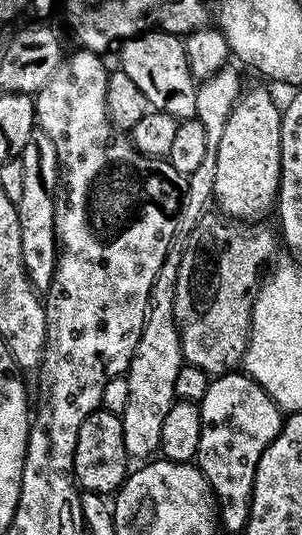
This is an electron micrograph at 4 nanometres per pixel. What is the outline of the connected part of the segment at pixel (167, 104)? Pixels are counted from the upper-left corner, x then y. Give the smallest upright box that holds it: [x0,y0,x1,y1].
[119,31,197,122]

